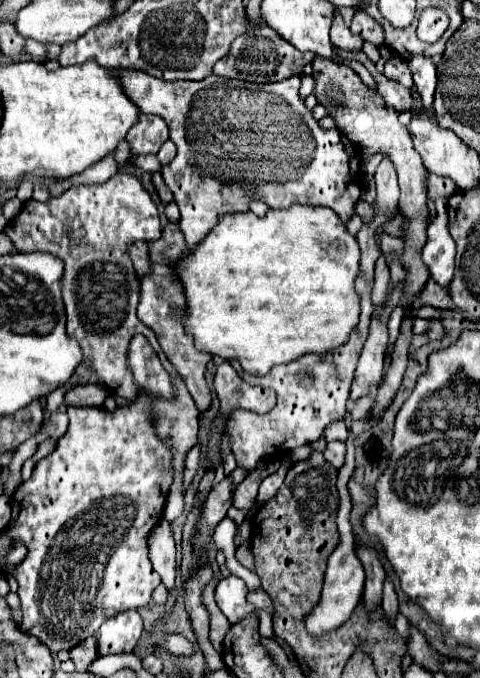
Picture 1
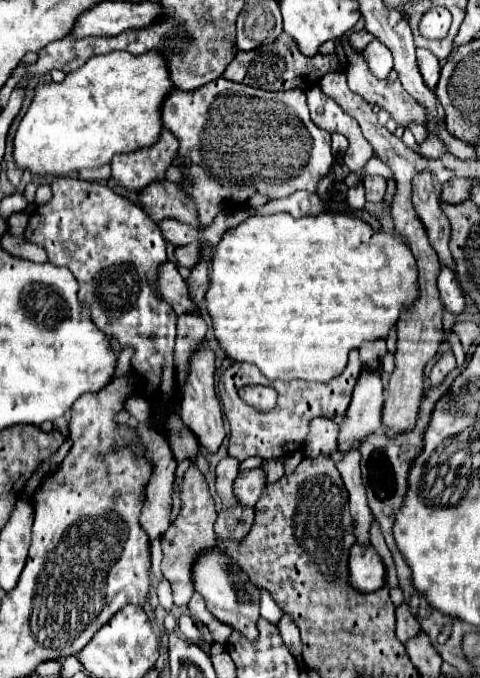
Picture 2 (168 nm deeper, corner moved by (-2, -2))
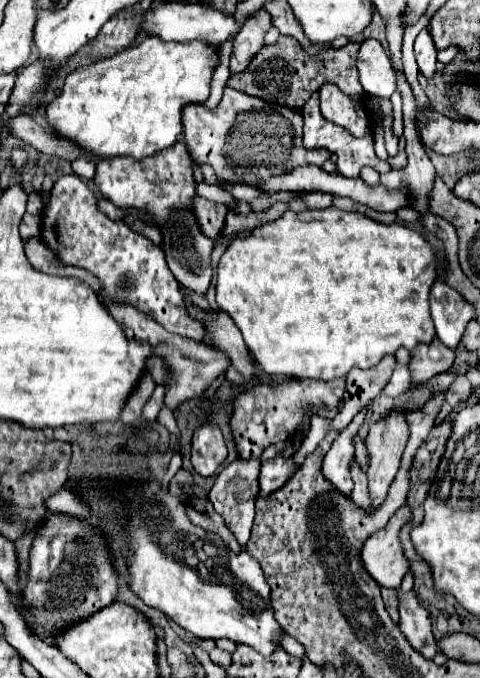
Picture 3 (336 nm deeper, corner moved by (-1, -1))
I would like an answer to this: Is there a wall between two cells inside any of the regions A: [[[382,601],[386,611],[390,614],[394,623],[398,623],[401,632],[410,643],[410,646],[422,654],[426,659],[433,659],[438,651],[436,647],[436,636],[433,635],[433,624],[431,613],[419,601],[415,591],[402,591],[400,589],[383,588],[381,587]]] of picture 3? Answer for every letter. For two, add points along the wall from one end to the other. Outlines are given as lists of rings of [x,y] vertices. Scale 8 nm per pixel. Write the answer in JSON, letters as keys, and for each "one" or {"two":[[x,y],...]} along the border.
{"A":{"two":[[396,589],[397,606],[397,622]]}}

